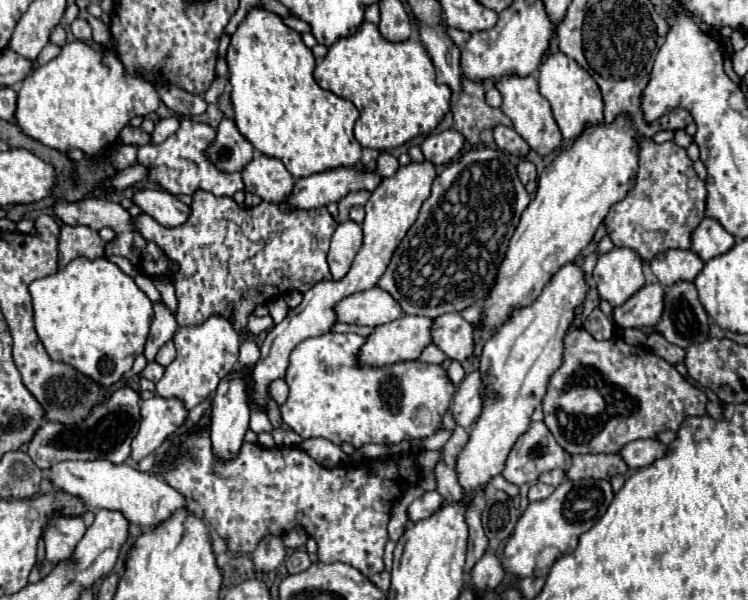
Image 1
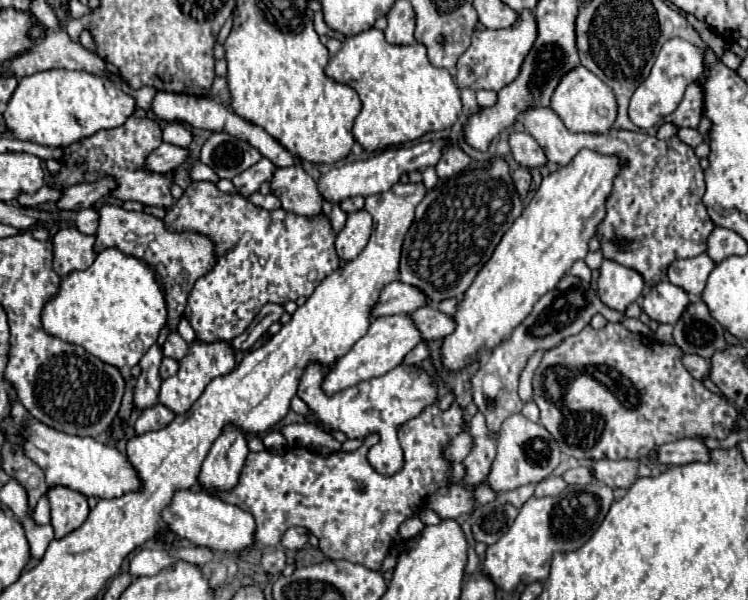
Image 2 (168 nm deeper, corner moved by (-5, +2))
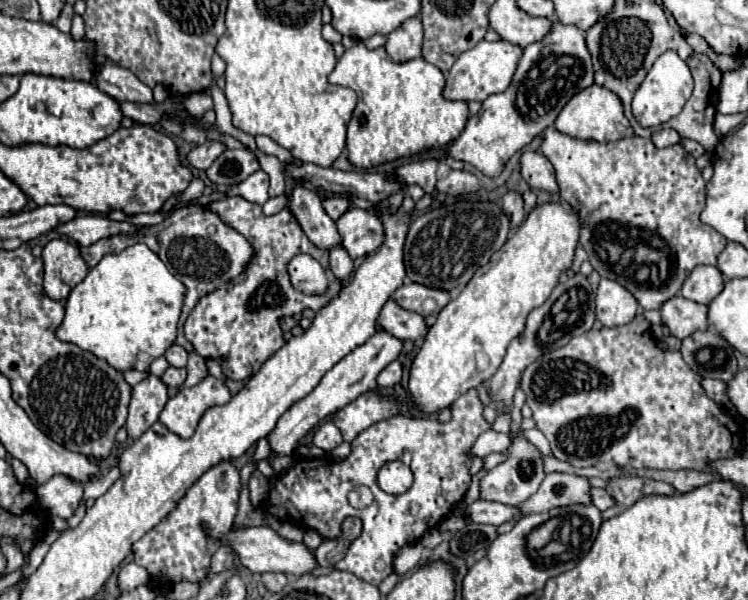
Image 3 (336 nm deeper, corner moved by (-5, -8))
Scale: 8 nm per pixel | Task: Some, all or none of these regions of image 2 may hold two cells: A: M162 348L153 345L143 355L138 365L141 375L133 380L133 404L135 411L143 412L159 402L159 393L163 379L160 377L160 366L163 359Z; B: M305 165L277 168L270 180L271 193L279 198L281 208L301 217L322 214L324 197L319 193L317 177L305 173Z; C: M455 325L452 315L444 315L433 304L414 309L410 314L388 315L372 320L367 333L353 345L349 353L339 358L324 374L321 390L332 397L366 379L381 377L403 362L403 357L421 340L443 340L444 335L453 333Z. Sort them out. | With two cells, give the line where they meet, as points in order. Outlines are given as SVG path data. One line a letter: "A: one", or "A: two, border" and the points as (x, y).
A: one
B: one
C: two, border (410, 314), (410, 318), (422, 339)

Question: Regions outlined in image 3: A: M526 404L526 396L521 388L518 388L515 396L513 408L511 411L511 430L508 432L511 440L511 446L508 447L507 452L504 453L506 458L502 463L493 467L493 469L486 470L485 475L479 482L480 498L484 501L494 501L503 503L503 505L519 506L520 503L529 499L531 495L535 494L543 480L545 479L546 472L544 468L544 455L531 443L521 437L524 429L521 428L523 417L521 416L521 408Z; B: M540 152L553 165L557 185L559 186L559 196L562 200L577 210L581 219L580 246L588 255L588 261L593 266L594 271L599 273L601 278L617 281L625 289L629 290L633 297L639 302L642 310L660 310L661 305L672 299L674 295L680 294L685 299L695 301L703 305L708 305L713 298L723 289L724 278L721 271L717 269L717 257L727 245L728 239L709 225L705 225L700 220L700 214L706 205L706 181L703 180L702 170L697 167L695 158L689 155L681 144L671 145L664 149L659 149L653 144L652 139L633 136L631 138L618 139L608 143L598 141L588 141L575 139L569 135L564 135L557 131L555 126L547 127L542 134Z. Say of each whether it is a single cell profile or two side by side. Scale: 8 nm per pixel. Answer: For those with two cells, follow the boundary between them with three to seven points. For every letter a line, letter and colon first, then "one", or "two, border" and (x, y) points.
A: one
B: two, border (715, 266), (713, 264), (699, 264), (684, 279), (680, 286), (680, 293)

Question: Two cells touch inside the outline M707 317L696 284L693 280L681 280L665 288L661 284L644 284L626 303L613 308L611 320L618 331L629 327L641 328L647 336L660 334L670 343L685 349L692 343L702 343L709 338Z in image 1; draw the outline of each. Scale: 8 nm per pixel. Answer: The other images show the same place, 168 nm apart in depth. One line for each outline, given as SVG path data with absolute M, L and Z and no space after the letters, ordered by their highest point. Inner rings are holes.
M681 280L665 287L664 310L660 322L653 326L643 327L641 330L647 336L652 333L660 334L670 343L685 349L692 343L702 343L702 341L709 338L707 317L706 310L699 301L696 284L693 280Z
M644 284L626 303L613 308L612 323L618 331L656 325L664 310L664 293L661 284Z

